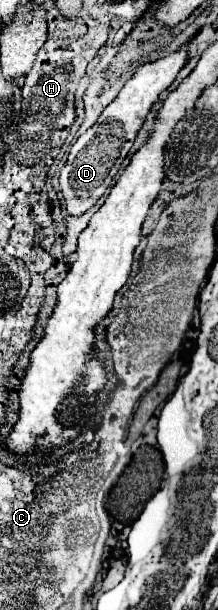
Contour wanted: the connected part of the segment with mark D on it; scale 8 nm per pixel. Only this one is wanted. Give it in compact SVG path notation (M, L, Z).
M188 42L180 44L180 48L172 54L166 54L164 58L152 60L152 62L144 62L140 66L134 68L132 78L124 84L124 88L120 90L120 94L116 96L116 100L112 100L104 112L98 116L96 124L92 128L88 128L88 132L84 132L70 148L68 154L68 162L60 172L60 190L66 202L66 210L68 214L82 214L88 208L92 208L100 196L106 194L106 188L112 186L114 180L114 164L122 164L122 160L126 158L132 140L138 132L138 128L142 126L146 114L150 112L150 106L154 102L160 100L160 94L176 80L178 72L184 68L188 60Z

